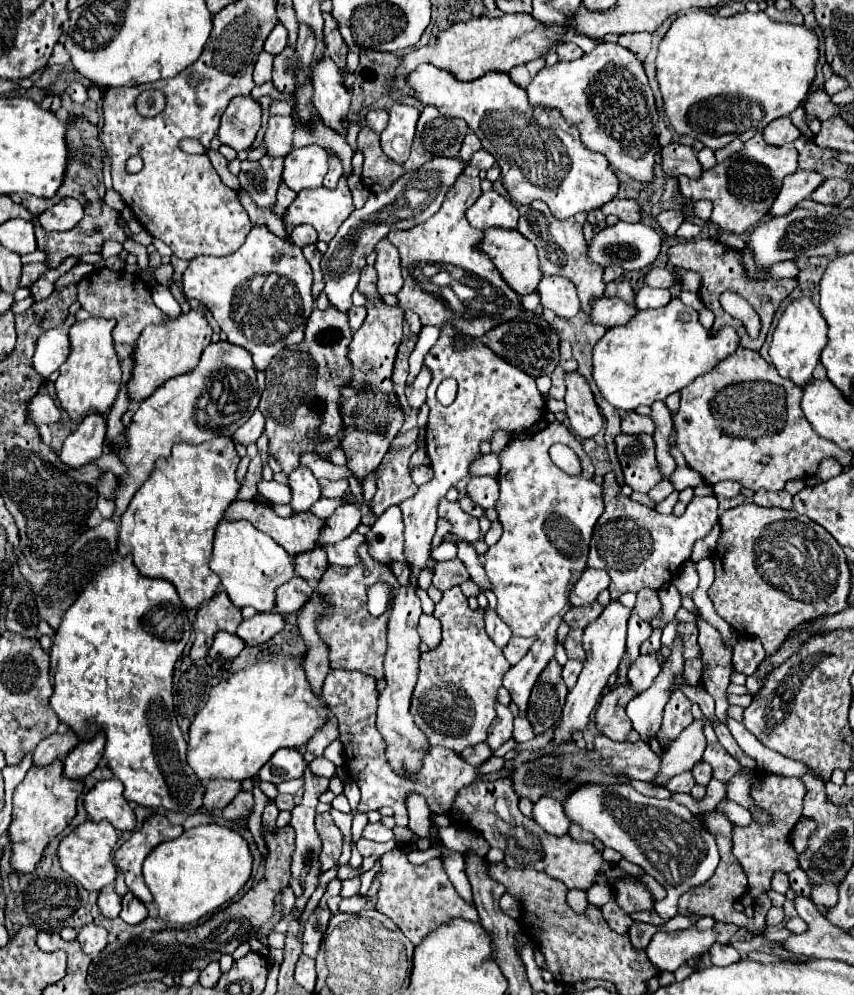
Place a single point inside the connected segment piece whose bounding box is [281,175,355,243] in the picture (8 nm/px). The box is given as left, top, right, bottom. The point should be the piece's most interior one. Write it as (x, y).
(325, 209)

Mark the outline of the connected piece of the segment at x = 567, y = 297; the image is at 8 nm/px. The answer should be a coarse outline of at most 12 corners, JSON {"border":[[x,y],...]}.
{"border":[[545,275],[539,283],[541,305],[559,317],[579,313],[571,279]]}

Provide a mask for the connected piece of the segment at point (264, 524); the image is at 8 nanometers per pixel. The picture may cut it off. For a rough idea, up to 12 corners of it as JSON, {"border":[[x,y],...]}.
{"border":[[239,501],[227,519],[247,519],[291,557],[315,549],[323,519],[283,519],[269,505]]}

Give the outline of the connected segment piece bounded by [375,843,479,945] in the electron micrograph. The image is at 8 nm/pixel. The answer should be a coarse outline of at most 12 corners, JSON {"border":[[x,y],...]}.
{"border":[[381,857],[375,909],[413,943],[457,917],[479,923],[441,857]]}

